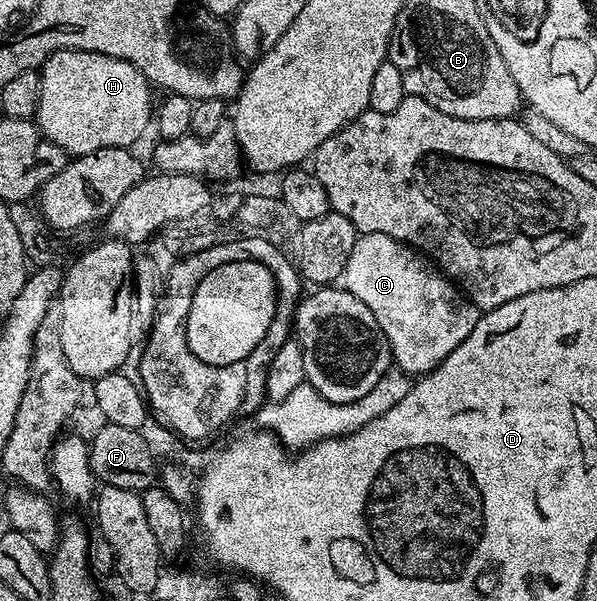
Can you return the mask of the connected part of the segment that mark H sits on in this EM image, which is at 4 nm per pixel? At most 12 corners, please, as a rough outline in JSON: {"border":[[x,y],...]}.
{"border":[[66,48],[33,117],[68,157],[131,148],[152,85],[121,58]]}

